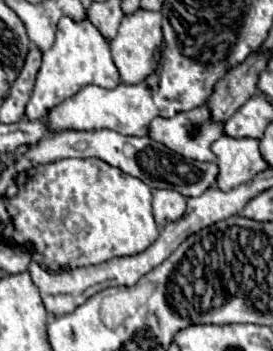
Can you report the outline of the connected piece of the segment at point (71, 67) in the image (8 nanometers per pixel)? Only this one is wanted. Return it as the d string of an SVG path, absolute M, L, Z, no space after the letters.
M63 16L57 24L57 40L55 44L43 52L43 62L37 74L35 90L31 94L31 100L27 104L25 116L29 120L45 118L45 114L61 104L63 100L77 94L87 84L97 84L101 88L115 88L119 84L119 70L113 64L109 42L103 38L103 34L89 22L89 18L83 18L81 22L71 20L69 16Z

